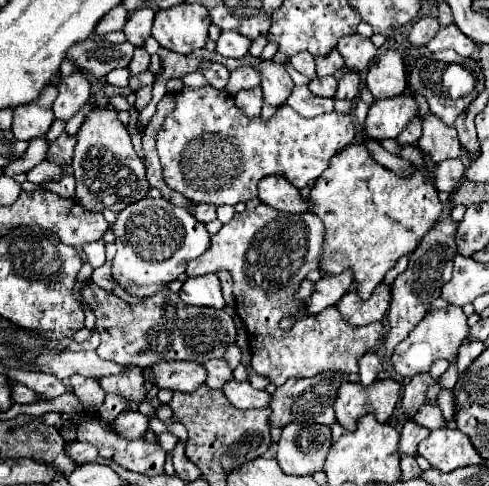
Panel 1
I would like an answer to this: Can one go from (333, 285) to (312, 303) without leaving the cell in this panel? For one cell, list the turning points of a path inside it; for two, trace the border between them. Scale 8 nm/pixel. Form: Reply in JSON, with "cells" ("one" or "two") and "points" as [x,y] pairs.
{"cells":"one","points":[[333,286]]}

